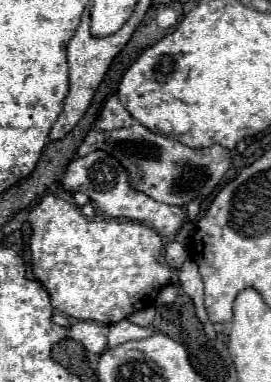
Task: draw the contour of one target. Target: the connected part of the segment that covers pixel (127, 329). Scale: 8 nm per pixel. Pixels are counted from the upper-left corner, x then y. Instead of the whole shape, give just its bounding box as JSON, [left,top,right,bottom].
[109,319,159,347]

